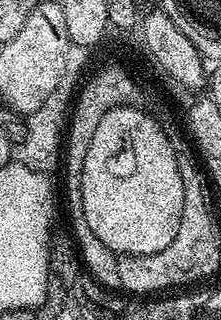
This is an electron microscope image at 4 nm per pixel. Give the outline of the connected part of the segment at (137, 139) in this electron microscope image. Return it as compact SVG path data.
M118 104L117 108L107 111L103 119L99 119L99 127L95 127L95 135L91 138L91 147L87 147L87 159L83 163L83 215L87 219L87 227L95 231L95 235L104 245L111 247L111 251L118 255L128 255L138 257L139 255L151 255L163 251L175 239L179 231L179 219L183 219L183 179L179 175L179 163L177 162L176 151L173 144L167 139L164 129L157 122L157 118L144 108L136 105Z

